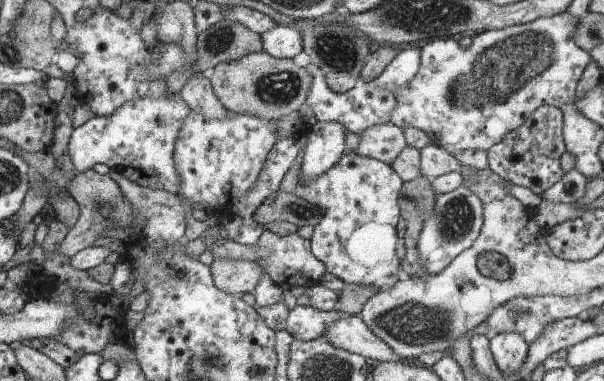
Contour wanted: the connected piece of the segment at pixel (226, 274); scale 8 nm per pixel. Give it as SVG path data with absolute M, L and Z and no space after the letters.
M216 259L211 263L211 273L220 291L242 296L259 285L263 268L259 262Z

